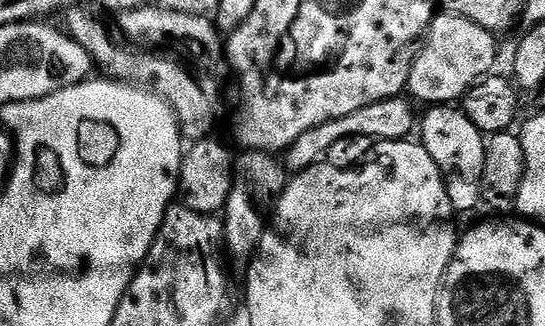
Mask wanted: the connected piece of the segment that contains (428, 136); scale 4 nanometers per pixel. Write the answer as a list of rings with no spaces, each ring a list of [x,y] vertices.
[[[452,104],[435,105],[424,110],[419,121],[419,143],[435,159],[441,178],[445,181],[454,214],[469,213],[483,201],[481,180],[485,162],[486,134],[468,118],[461,107]]]

